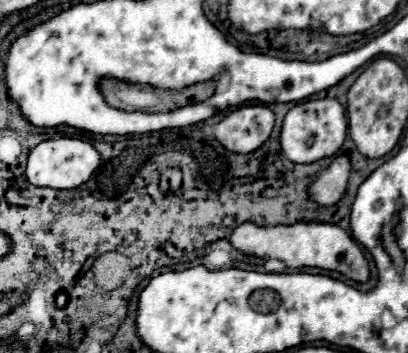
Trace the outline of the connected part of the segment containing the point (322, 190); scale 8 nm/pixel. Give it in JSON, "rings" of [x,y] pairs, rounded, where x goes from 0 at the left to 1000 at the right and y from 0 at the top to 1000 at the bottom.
{"rings":[[[848,439],[824,445],[804,473],[784,484],[784,501],[755,524],[755,564],[775,581],[824,581],[853,530],[858,450]]]}

